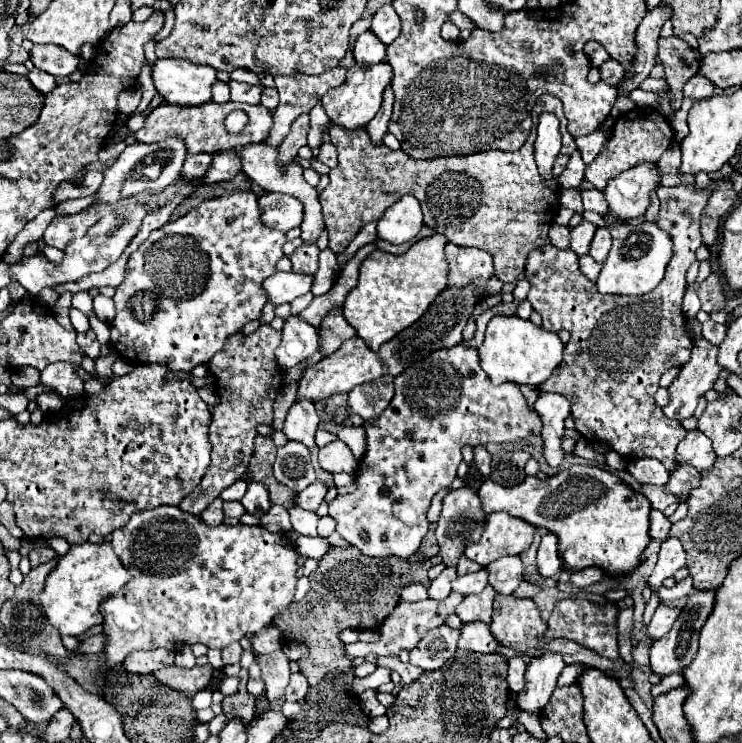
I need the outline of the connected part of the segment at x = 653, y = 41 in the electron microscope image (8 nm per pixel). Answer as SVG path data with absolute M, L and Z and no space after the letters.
M661 3L655 9L649 9L647 15L643 17L639 29L637 29L637 59L633 61L635 65L635 75L629 81L619 83L619 93L631 93L633 89L639 87L643 79L649 77L649 71L655 65L655 55L657 55L657 41L659 41L659 31L661 25L671 19L671 5Z

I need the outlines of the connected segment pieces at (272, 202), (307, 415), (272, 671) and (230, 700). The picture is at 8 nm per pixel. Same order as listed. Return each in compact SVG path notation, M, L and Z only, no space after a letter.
M267 193L259 197L259 209L261 221L283 233L299 227L303 221L303 205L299 205L299 199L285 193Z
M299 401L293 403L293 407L287 413L283 433L289 441L301 441L303 445L311 447L315 445L315 431L319 425L319 415L315 411L315 405L311 401Z
M279 649L267 655L257 655L257 661L261 665L261 677L265 679L265 697L271 709L281 711L285 687L289 685L289 675L291 675L289 659Z
M241 681L241 687L237 689L237 693L233 693L223 701L223 713L229 717L229 721L239 719L243 725L247 725L249 719L255 717L255 697L247 693L243 683L245 681Z

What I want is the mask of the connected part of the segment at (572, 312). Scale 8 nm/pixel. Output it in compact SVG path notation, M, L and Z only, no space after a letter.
M717 181L711 183L709 189L699 191L695 185L679 185L679 187L659 187L657 197L661 201L659 221L657 225L669 233L673 239L673 257L667 265L663 281L643 297L623 297L623 295L601 295L595 289L595 283L589 281L577 267L577 257L571 249L561 251L553 245L543 245L543 249L531 251L527 259L525 273L529 275L531 287L529 290L529 303L533 309L543 317L543 327L547 331L565 329L571 333L569 343L563 351L563 361L559 369L539 385L541 393L559 393L571 401L571 415L575 421L575 429L587 437L589 443L609 443L613 451L623 457L653 457L661 461L669 471L675 465L675 447L687 435L679 421L663 417L663 411L655 405L655 391L659 389L661 375L671 367L683 367L691 357L693 341L685 331L687 319L681 313L681 301L685 295L685 273L695 261L695 251L701 247L701 235L697 235L697 223L701 219L703 207L711 191L715 189Z

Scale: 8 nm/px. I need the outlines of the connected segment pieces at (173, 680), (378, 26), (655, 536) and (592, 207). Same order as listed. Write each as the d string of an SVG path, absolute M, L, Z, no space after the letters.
M171 665L171 667L165 667L165 669L155 671L153 675L161 683L169 685L175 691L193 691L193 685L201 685L201 679L211 677L211 673L213 673L211 665L191 667L191 669L181 669L177 665Z
M383 5L373 17L371 31L377 35L377 39L383 45L391 45L395 41L395 37L399 37L399 29L401 29L401 25L399 25L397 13L391 9L391 5Z
M651 509L649 513L649 537L651 541L667 541L669 539L669 529L671 529L671 521L661 513Z
M592 188L581 191L581 199L584 210L593 211L604 215L608 210L608 203L601 191Z

